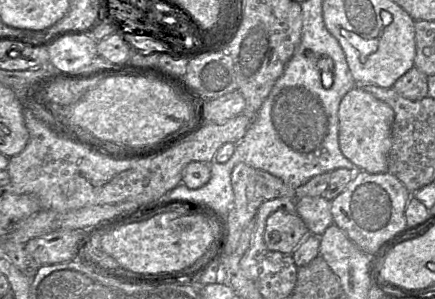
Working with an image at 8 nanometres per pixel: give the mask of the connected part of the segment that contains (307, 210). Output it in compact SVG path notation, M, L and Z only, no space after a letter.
M323 196L304 197L296 200L295 205L310 234L320 237L333 223L331 201Z

